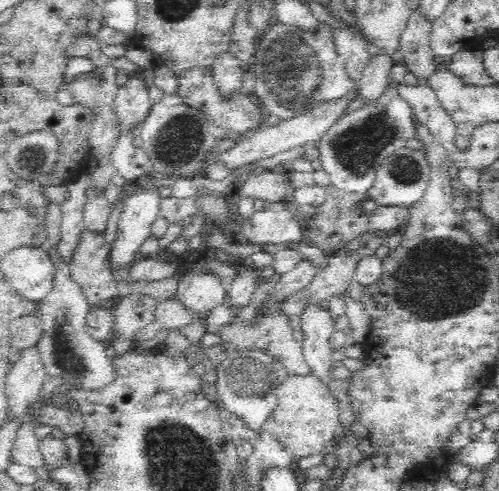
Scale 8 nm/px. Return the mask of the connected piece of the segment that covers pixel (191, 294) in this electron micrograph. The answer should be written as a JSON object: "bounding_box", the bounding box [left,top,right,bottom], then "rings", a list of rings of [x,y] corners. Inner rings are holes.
{"bounding_box":[176,275,227,319],"rings":[[[210,275],[184,278],[178,287],[176,300],[191,313],[204,319],[209,312],[225,301],[227,286]]]}

